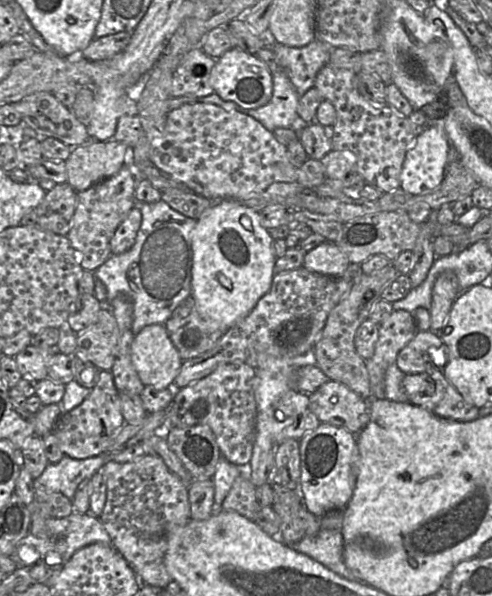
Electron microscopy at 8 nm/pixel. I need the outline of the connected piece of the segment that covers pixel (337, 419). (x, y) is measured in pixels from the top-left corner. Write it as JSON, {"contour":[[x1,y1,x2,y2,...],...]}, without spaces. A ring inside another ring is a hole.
{"contour":[[330,379,307,395,309,407,321,423,344,427,353,434,358,434,369,422,369,403,341,382]]}

